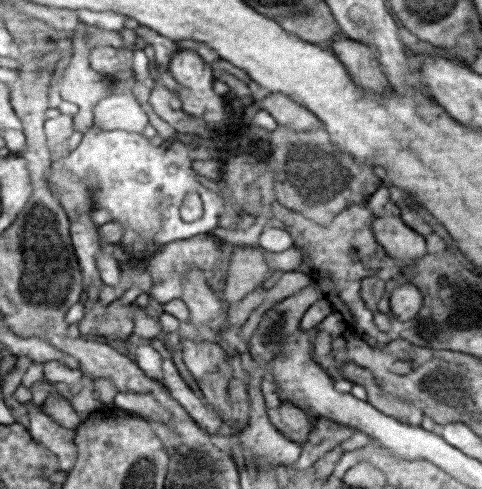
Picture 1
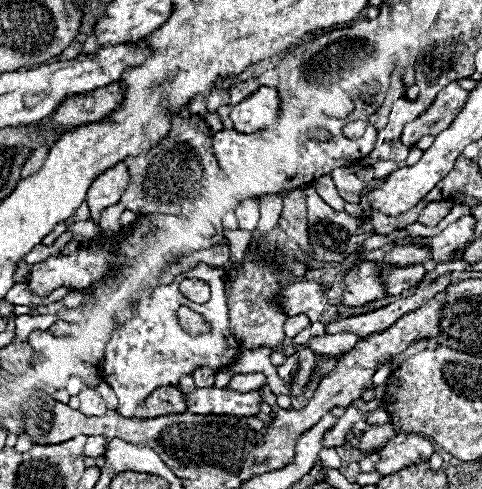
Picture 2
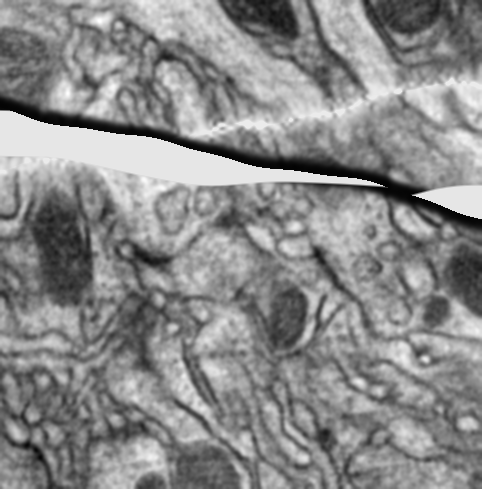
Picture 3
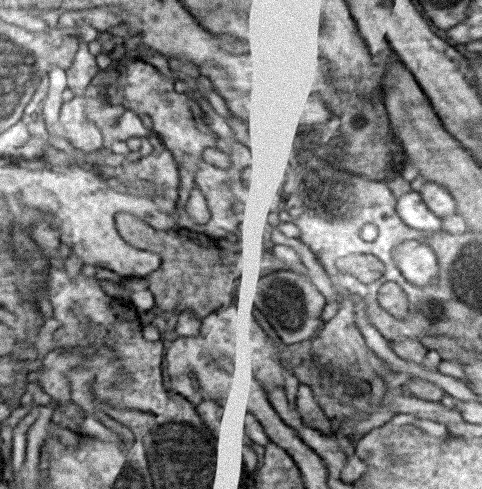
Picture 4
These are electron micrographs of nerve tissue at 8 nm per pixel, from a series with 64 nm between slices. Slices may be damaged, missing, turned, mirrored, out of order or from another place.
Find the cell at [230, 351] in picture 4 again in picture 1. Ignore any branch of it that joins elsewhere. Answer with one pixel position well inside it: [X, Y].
[204, 307]

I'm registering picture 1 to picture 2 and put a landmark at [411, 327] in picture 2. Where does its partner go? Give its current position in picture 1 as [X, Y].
[177, 421]

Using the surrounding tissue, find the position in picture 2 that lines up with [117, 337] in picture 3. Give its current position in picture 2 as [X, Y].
[310, 378]

